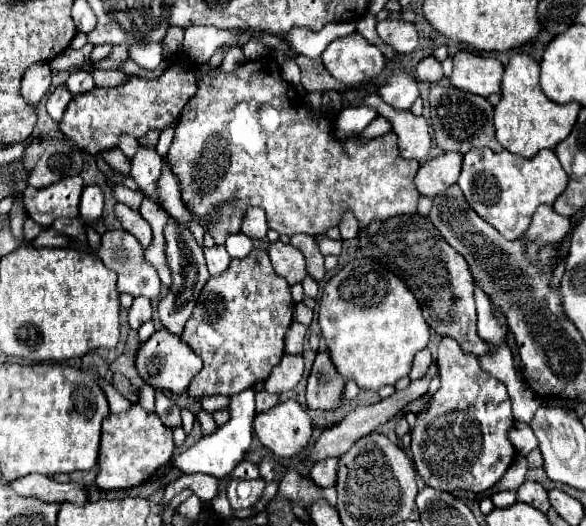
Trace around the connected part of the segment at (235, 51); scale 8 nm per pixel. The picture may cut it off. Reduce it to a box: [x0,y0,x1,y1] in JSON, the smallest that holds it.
[221,46,245,72]

